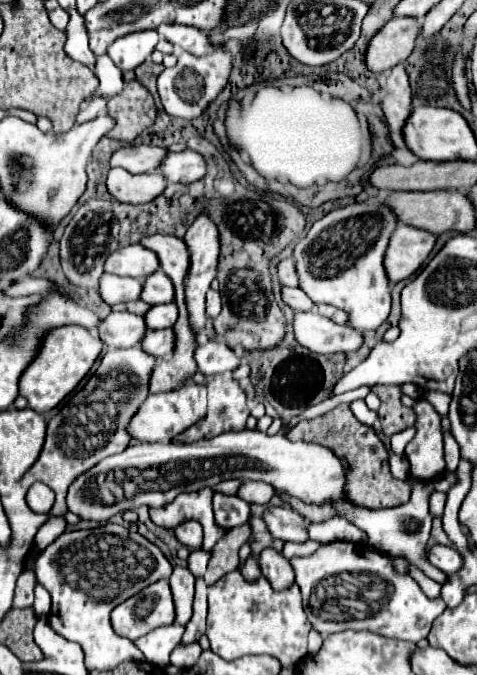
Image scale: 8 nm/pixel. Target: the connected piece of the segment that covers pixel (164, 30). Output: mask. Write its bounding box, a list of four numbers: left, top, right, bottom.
[159,24,213,56]

